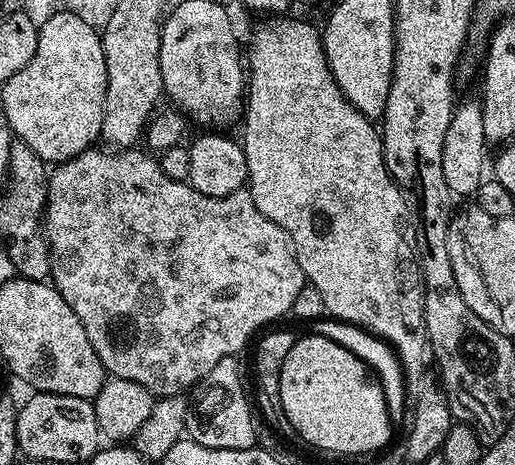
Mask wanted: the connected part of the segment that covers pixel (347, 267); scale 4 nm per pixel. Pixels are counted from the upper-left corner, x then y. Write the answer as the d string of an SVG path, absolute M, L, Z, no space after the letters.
M270 17L254 31L254 36L250 39L250 55L248 51L248 94L244 99L244 122L241 124L242 135L240 134L240 142L244 149L244 157L248 161L248 173L246 174L248 180L248 190L252 201L256 201L256 209L260 209L260 213L264 213L264 217L268 217L268 221L276 221L276 225L280 225L280 229L284 229L284 233L288 238L294 249L294 256L298 258L298 264L300 269L306 274L309 286L320 289L320 297L324 297L324 305L326 306L326 312L329 316L343 322L353 323L357 326L369 331L371 335L376 335L380 339L385 339L394 349L394 354L398 356L400 365L402 366L402 373L406 377L407 388L414 389L422 383L422 378L426 375L426 359L428 363L428 340L426 337L426 318L424 317L424 281L422 280L422 266L418 260L418 232L416 230L416 219L412 214L412 203L408 198L405 191L395 183L393 177L388 173L386 168L386 162L384 161L384 153L382 152L382 136L379 128L367 117L367 115L361 115L350 102L346 100L344 93L336 85L334 80L334 74L330 72L330 66L326 60L326 50L322 44L322 31L319 28L314 28L312 24L305 23L302 19L286 19L290 17Z

